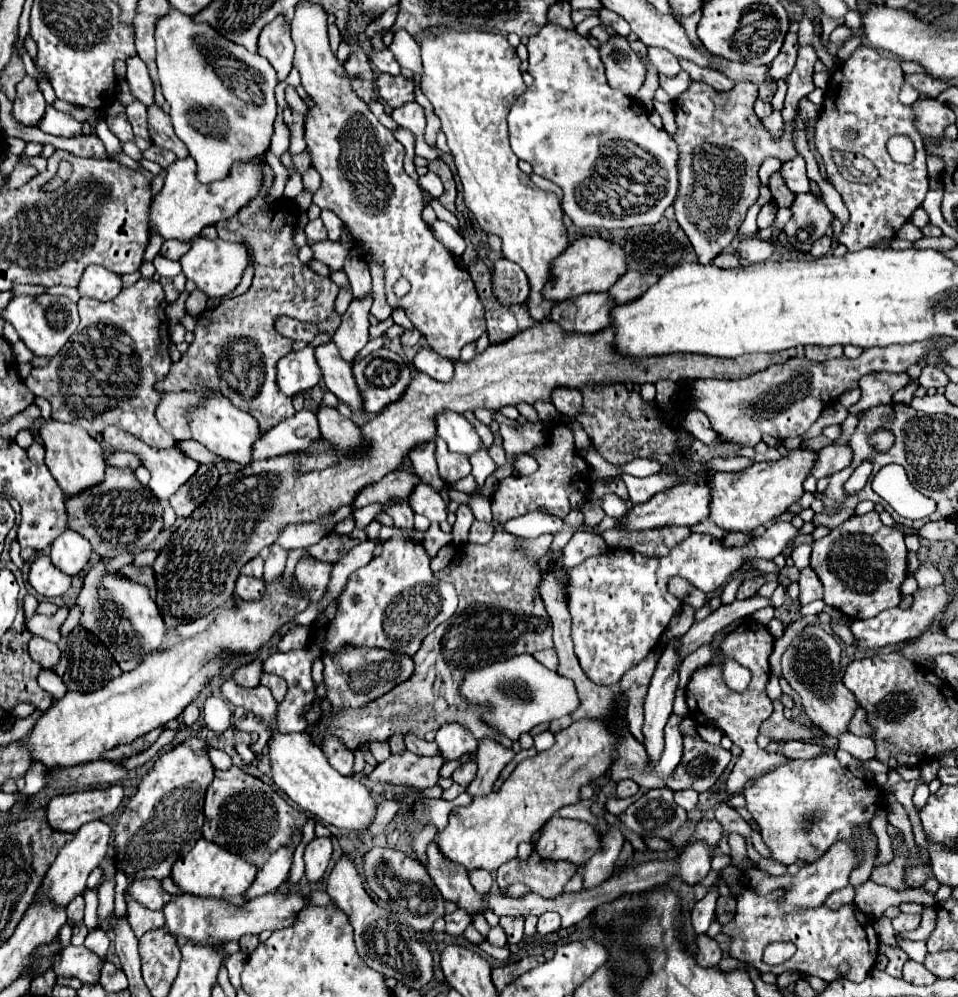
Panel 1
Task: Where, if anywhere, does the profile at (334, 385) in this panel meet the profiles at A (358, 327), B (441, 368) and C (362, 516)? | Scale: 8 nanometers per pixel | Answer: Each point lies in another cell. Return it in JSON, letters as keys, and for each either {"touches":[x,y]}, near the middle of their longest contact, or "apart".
{"A":{"touches":[339,353]},"B":"apart","C":"apart"}

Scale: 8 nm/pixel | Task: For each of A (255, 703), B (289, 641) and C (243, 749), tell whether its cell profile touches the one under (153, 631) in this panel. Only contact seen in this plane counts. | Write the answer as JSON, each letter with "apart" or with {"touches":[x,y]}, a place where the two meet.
{"A":"apart","B":"apart","C":"apart"}

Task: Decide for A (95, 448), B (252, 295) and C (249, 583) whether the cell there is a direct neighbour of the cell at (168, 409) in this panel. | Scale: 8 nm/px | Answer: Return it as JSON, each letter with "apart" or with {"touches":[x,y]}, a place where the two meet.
{"A":"apart","B":{"touches":[181,391]},"C":"apart"}

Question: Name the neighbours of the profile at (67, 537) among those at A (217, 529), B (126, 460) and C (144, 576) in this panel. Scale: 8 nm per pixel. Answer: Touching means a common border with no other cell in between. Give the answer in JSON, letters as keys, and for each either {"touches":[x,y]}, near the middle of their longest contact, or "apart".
{"A":"apart","B":"apart","C":"apart"}

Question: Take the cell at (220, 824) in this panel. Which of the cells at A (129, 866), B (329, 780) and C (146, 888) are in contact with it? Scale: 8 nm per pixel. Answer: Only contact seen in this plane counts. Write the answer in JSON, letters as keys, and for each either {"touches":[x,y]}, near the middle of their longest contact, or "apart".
{"A":{"touches":[203,802]},"B":{"touches":[280,791]},"C":"apart"}

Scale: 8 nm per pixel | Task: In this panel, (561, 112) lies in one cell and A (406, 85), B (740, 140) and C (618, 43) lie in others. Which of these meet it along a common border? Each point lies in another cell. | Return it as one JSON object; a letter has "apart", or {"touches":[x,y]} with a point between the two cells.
{"A":"apart","B":{"touches":[677,167]},"C":{"touches":[607,79]}}

